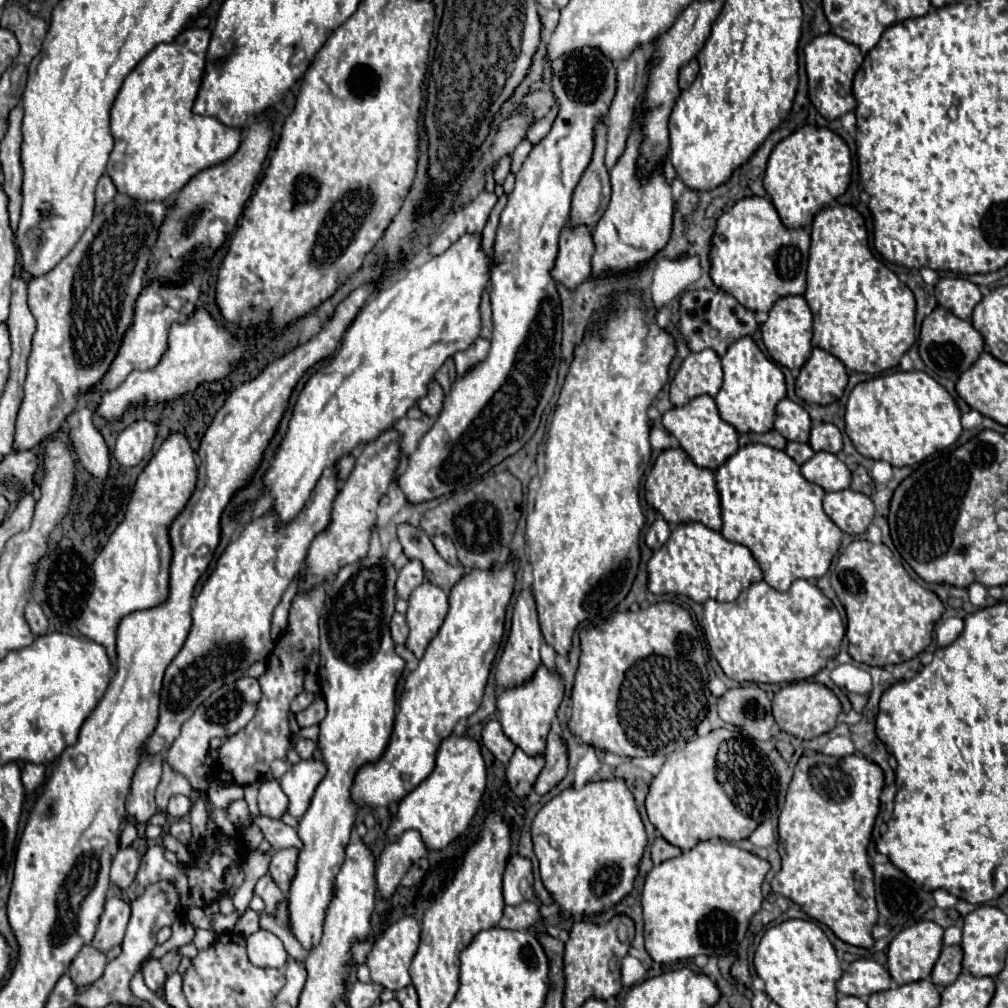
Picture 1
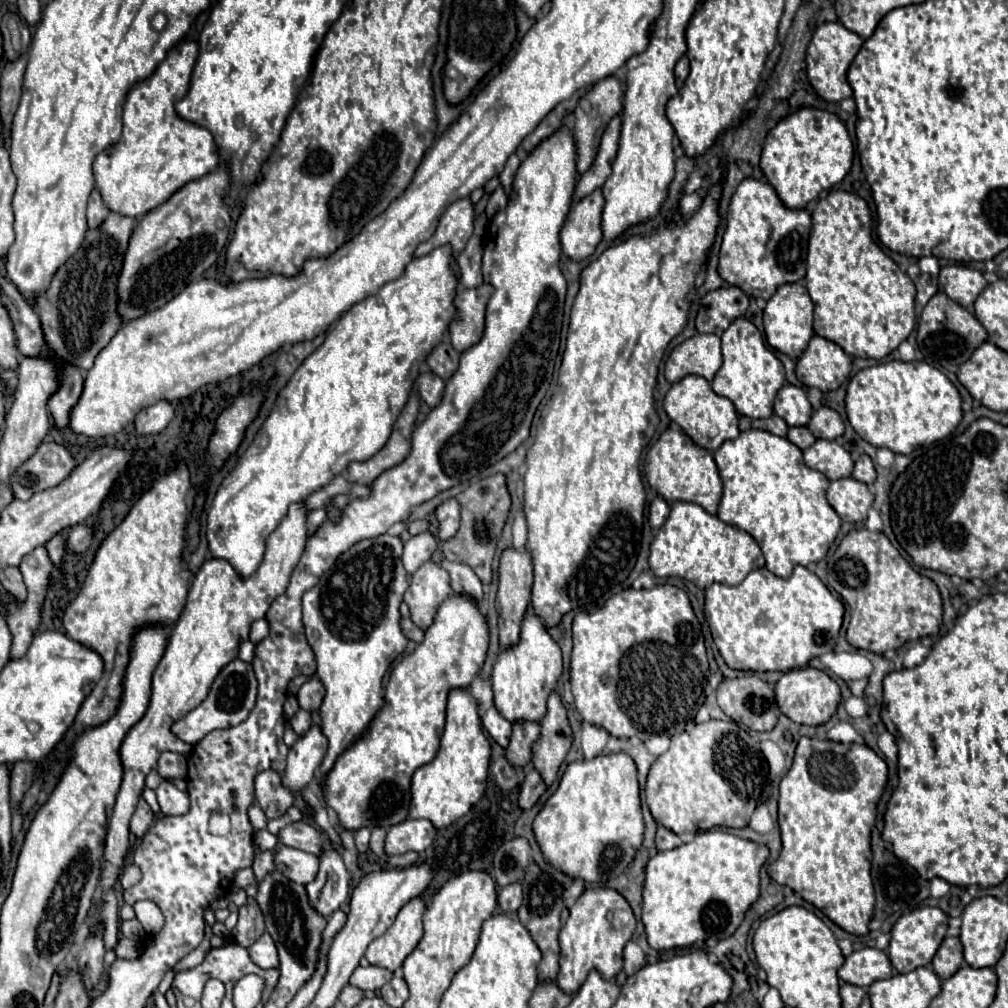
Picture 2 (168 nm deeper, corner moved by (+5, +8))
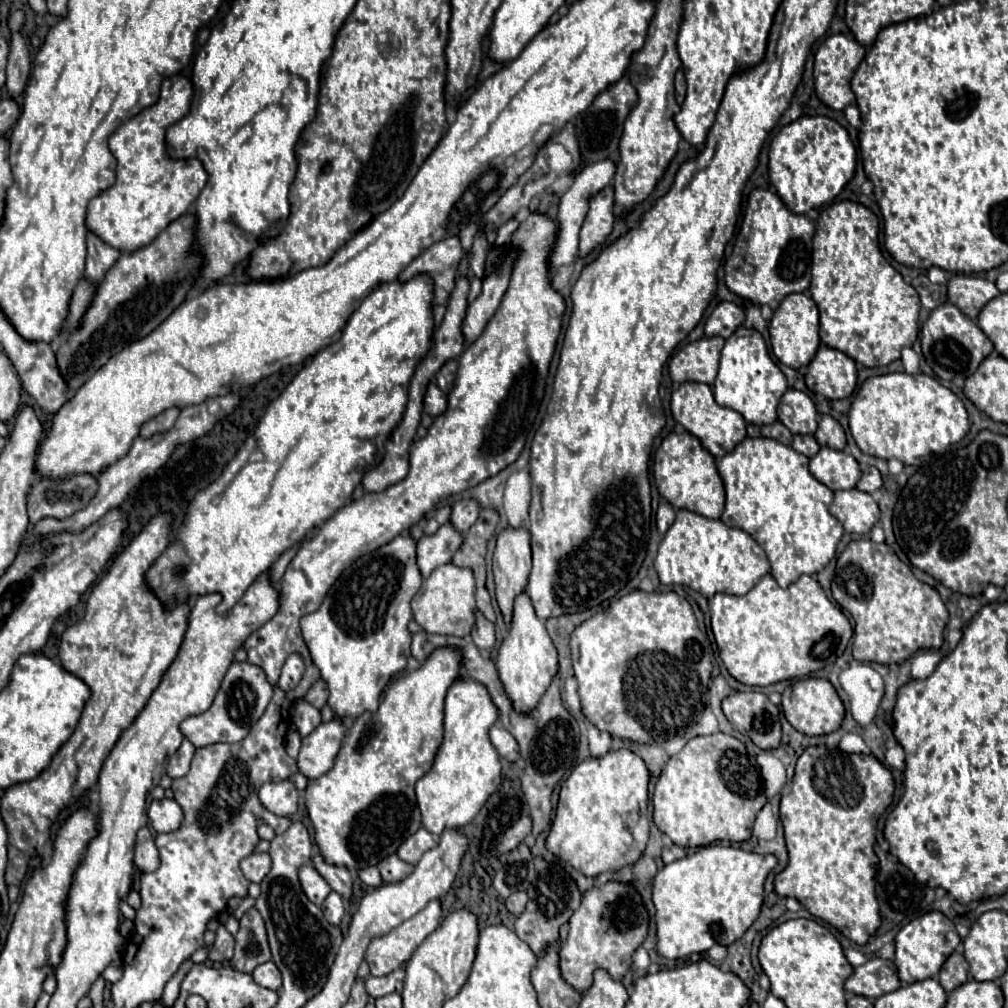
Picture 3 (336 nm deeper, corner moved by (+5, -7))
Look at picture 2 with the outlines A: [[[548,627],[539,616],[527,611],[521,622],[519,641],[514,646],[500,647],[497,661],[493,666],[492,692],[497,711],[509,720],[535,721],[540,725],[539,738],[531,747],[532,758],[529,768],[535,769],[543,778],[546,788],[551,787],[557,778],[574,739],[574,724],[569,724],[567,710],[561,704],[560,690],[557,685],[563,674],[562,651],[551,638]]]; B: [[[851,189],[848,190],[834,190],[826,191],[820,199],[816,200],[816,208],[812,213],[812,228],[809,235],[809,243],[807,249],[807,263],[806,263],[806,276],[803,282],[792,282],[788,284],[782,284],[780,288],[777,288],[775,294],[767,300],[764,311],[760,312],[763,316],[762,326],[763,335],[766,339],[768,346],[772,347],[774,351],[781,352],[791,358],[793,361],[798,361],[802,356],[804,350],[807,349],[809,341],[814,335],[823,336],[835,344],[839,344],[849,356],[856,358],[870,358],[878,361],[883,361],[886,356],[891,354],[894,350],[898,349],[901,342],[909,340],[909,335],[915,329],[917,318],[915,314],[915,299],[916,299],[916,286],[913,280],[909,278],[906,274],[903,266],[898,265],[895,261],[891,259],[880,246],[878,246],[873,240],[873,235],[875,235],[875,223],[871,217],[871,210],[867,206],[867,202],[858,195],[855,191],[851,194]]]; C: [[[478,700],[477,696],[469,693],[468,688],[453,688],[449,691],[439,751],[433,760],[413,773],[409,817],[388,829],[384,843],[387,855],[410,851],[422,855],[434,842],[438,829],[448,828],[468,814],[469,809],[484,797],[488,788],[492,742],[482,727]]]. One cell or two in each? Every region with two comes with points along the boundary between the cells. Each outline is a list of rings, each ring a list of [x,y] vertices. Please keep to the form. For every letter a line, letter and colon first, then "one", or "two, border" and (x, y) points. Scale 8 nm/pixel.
A: two, border (558, 688), (547, 697), (546, 710), (539, 722)
B: two, border (803, 282), (813, 305), (812, 329), (814, 334)
C: two, border (409, 817), (428, 819), (437, 829)

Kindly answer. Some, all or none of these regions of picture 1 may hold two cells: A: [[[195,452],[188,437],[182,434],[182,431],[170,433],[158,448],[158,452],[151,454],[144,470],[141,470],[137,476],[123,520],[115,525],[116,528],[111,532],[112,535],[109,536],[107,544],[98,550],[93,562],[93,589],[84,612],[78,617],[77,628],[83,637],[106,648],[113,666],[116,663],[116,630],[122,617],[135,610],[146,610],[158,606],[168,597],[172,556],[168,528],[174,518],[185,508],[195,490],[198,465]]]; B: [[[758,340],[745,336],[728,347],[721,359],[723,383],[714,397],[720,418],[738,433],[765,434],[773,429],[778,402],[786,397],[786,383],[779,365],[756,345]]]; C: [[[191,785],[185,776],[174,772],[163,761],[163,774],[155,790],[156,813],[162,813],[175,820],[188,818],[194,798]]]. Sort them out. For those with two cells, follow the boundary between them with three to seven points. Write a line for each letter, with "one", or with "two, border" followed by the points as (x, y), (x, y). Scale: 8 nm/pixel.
A: one
B: one
C: two, border (189, 795), (182, 793), (174, 794), (167, 801), (167, 814)

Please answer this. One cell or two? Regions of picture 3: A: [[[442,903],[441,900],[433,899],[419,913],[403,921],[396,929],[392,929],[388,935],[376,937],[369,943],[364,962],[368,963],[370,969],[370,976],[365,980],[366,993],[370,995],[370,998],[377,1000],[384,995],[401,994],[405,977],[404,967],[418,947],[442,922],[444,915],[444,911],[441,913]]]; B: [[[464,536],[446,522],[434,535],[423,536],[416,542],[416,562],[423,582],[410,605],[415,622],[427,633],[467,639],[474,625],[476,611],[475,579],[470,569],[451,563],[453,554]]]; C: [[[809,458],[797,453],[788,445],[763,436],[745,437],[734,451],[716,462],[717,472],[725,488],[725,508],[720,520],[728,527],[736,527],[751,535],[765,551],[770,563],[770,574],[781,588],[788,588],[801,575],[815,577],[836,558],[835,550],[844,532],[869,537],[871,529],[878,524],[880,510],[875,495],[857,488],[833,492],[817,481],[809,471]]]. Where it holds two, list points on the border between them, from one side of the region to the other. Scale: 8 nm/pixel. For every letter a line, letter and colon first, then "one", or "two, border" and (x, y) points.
A: two, border (403, 967), (396, 968), (382, 976), (370, 976)
B: two, border (450, 562), (441, 564), (423, 580)
C: two, border (834, 492), (828, 511), (844, 531)

